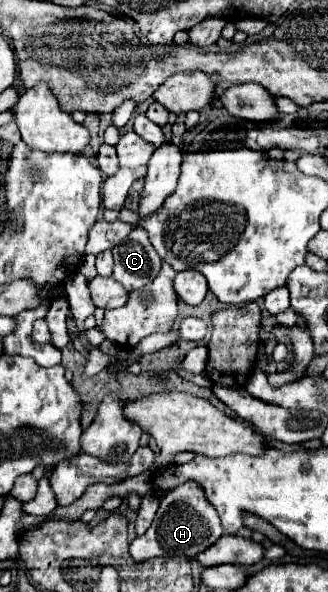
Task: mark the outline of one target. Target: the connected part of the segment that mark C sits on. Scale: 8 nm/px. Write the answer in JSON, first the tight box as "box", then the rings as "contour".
{"box":[112,228,160,292],"contour":[[[134,228],[128,238],[114,250],[114,272],[112,278],[118,280],[126,292],[138,290],[152,282],[160,270],[160,256],[148,240],[148,232]]]}

